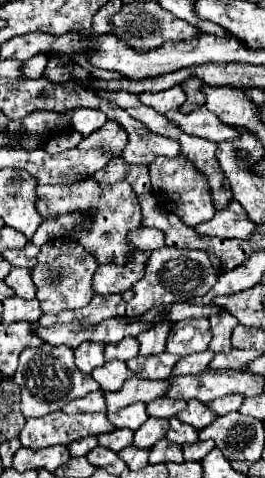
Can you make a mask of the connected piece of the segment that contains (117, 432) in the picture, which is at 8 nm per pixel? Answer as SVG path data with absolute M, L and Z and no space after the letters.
M114 429L112 433L104 433L98 437L98 443L102 447L108 447L112 451L120 451L128 445L132 445L132 431L130 429Z

